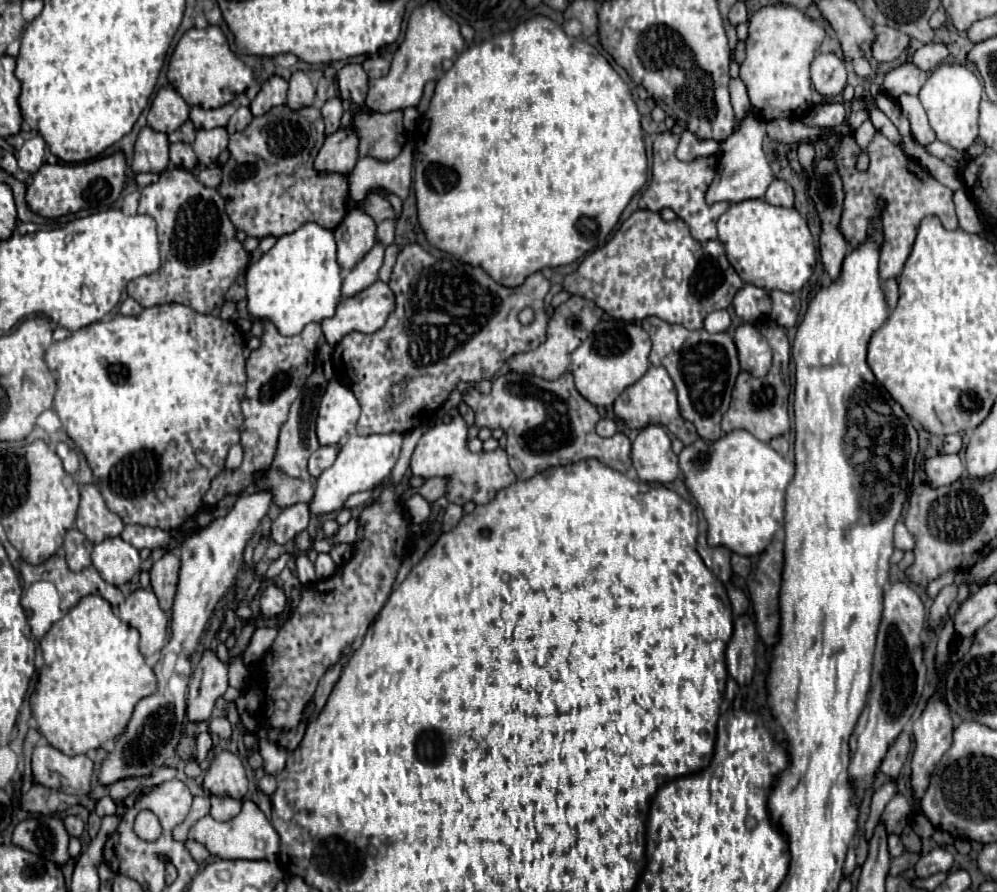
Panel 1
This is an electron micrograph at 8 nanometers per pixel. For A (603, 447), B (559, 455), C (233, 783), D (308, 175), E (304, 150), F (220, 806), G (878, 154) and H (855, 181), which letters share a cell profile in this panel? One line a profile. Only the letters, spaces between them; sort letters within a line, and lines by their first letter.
A B
C
D E
F
G H

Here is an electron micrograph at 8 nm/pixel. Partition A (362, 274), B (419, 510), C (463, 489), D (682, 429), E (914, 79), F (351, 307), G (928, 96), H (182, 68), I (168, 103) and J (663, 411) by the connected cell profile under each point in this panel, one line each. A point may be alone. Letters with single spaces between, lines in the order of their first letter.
A
B
C
D J
E
F
G
H
I

